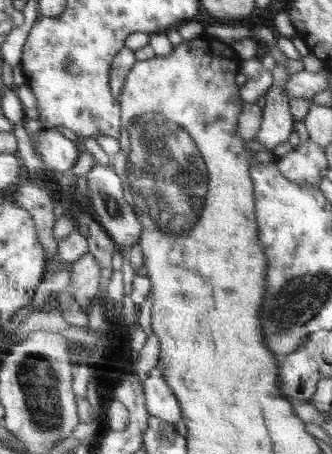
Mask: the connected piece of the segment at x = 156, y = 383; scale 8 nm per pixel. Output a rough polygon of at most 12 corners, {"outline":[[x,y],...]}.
{"outline":[[159,368],[143,382],[146,411],[176,424],[182,409]]}

